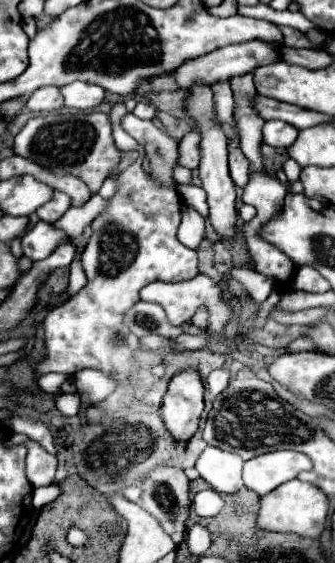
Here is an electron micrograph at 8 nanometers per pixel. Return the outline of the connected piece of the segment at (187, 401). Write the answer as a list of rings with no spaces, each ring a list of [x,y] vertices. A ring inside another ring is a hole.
[[[183,370],[169,382],[163,398],[161,418],[173,440],[185,444],[193,438],[203,412],[203,382],[197,370]]]

